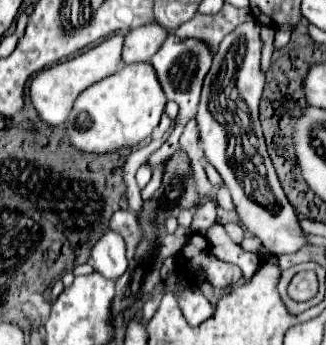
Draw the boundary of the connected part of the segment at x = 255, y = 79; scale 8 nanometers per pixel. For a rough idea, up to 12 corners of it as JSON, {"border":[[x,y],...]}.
{"border":[[256,21],[222,39],[196,123],[240,223],[274,255],[306,241],[260,127]]}

